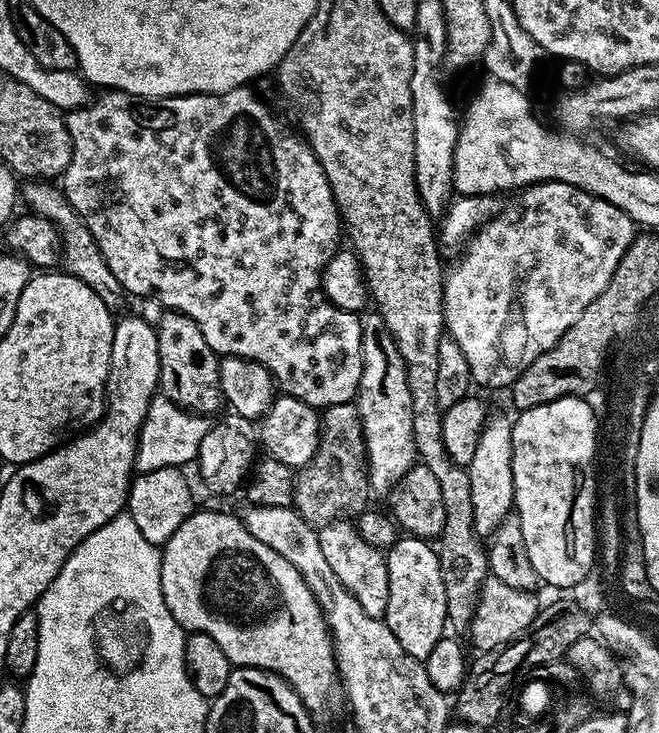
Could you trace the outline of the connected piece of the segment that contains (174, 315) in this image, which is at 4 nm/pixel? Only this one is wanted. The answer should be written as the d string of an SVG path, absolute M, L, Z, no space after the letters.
M170 310L163 313L162 320L156 327L156 337L158 338L159 389L161 393L180 408L199 415L212 416L220 408L223 409L225 399L221 390L221 380L218 378L220 360L218 354L210 350L209 343L202 336L202 330L198 329L197 324L188 316Z

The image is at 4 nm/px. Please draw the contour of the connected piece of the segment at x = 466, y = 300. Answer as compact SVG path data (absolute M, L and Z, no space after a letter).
M546 180L543 184L533 184L523 189L517 196L520 197L509 208L507 205L503 211L473 232L467 243L463 245L464 253L461 254L460 261L452 269L449 267L444 277L444 326L447 335L458 344L462 354L465 355L473 381L477 385L485 384L488 388L507 389L515 380L519 380L521 374L534 362L534 358L538 358L558 343L562 334L566 334L566 330L574 326L582 310L586 310L586 306L590 306L590 302L594 302L594 298L598 298L602 290L606 290L618 262L622 262L634 239L634 225L628 215L618 210L618 206L614 206L609 200L598 198L580 188L557 180Z

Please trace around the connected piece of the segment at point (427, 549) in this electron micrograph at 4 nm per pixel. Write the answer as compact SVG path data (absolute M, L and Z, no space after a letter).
M405 535L387 549L390 602L384 620L388 628L402 642L402 650L423 662L446 634L446 586L442 586L442 570L437 549L427 539Z

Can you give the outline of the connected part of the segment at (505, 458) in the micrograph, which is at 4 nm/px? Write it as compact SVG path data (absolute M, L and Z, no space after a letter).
M489 413L480 430L474 455L466 471L470 478L470 496L472 512L474 512L475 530L482 538L491 537L494 529L502 522L502 518L513 511L515 496L513 494L513 421L504 414Z

